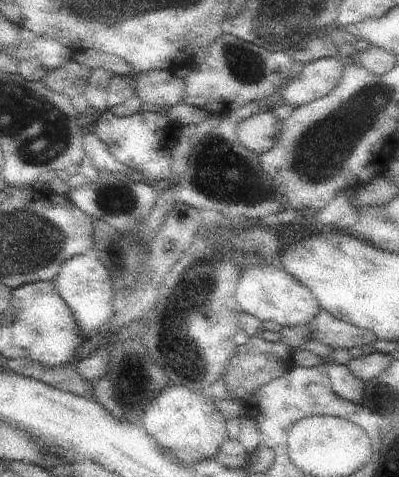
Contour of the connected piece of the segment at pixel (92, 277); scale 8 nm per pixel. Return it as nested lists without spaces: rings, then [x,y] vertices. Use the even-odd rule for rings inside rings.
[[[95,249],[88,250],[84,255],[79,255],[63,263],[58,272],[55,282],[61,298],[65,300],[67,306],[73,311],[79,328],[87,335],[91,336],[101,326],[112,322],[116,313],[113,307],[114,286],[112,276],[108,268],[99,260]]]

